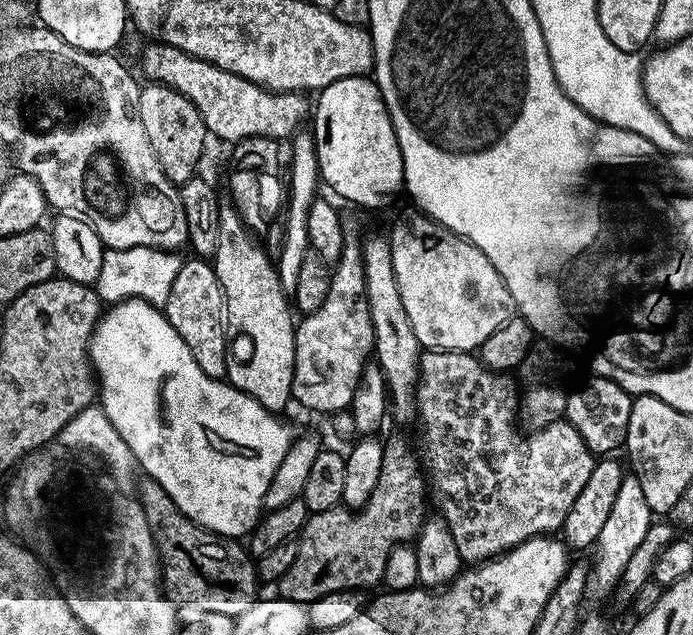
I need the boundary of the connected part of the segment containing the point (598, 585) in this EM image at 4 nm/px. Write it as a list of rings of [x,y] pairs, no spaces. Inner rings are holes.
[[[625,475],[622,486],[618,489],[618,495],[614,497],[614,507],[602,525],[602,534],[598,534],[594,545],[596,561],[590,564],[590,592],[591,595],[607,597],[612,589],[620,583],[622,570],[626,570],[626,562],[638,550],[642,538],[646,538],[646,530],[654,523],[654,514],[650,506],[646,506],[646,498],[642,494],[642,486],[634,475]]]

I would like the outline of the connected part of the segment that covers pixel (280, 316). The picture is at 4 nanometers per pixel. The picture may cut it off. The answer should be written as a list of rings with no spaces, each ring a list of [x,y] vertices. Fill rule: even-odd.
[[[231,203],[220,206],[218,226],[218,250],[214,257],[216,277],[224,295],[224,315],[228,334],[228,357],[226,366],[227,383],[234,385],[239,392],[254,398],[267,412],[283,413],[283,408],[292,400],[292,379],[294,378],[294,350],[296,349],[296,324],[293,309],[290,307],[289,293],[280,284],[273,257],[268,257],[260,249],[260,244],[251,236],[249,225],[244,223],[239,212]]]

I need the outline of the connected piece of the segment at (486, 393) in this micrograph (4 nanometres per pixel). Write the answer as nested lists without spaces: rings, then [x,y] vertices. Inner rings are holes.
[[[428,350],[420,357],[420,380],[416,383],[416,406],[418,409],[418,420],[424,423],[424,448],[428,451],[428,468],[432,471],[432,488],[436,491],[436,504],[440,507],[439,515],[448,523],[450,534],[454,534],[454,542],[458,546],[458,554],[465,562],[483,562],[491,560],[494,556],[503,556],[506,546],[512,548],[512,542],[519,542],[520,538],[526,538],[526,534],[538,536],[538,530],[544,528],[549,534],[556,534],[564,527],[564,519],[574,506],[574,498],[578,498],[578,490],[586,486],[590,479],[590,470],[594,470],[597,457],[586,446],[586,442],[573,424],[564,418],[557,418],[545,428],[529,431],[523,436],[516,433],[518,420],[518,392],[508,385],[509,377],[499,372],[486,368],[479,355],[472,352],[441,352],[439,350]],[[530,444],[548,444],[548,458],[550,454],[558,454],[558,462],[568,462],[568,492],[566,492],[566,478],[562,470],[562,480],[556,484],[556,490],[546,492],[544,498],[530,496]],[[514,476],[520,476],[520,494],[514,496],[516,486],[508,488],[506,484],[506,506],[510,506],[506,512],[498,508],[494,500],[494,490],[500,488]],[[486,504],[492,512],[498,510],[498,514],[492,514],[492,520],[476,528],[480,520],[486,520]]]

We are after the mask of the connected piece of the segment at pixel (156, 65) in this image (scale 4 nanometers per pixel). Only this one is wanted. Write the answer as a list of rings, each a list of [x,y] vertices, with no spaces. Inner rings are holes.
[[[163,42],[150,44],[140,56],[140,68],[148,75],[147,79],[190,98],[215,139],[217,136],[220,140],[235,142],[248,136],[269,136],[272,140],[283,141],[303,125],[300,123],[307,112],[309,115],[310,104],[304,101],[307,99],[299,92],[270,92],[238,74],[230,74],[204,60],[187,56],[174,46]]]

